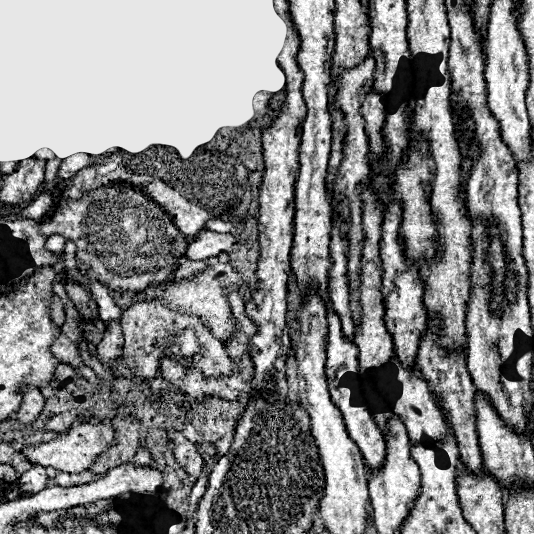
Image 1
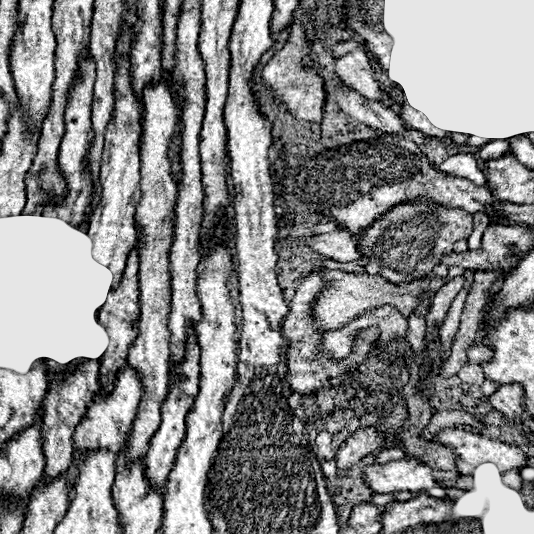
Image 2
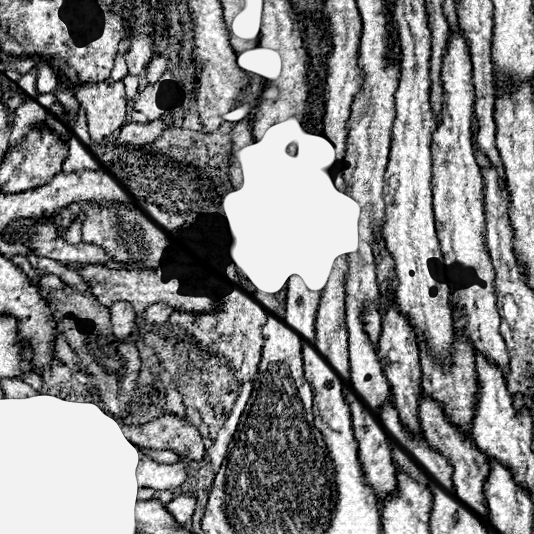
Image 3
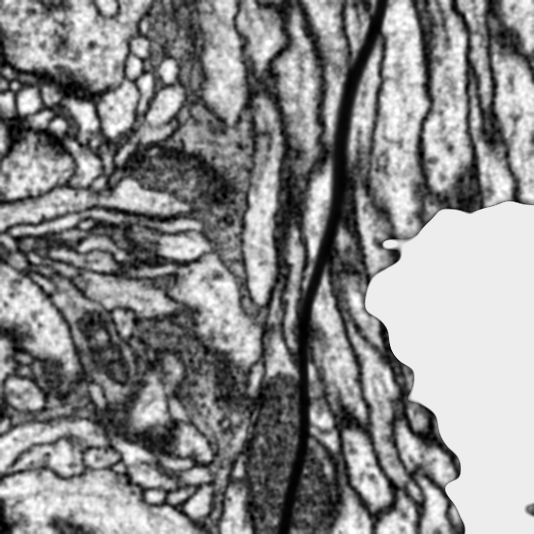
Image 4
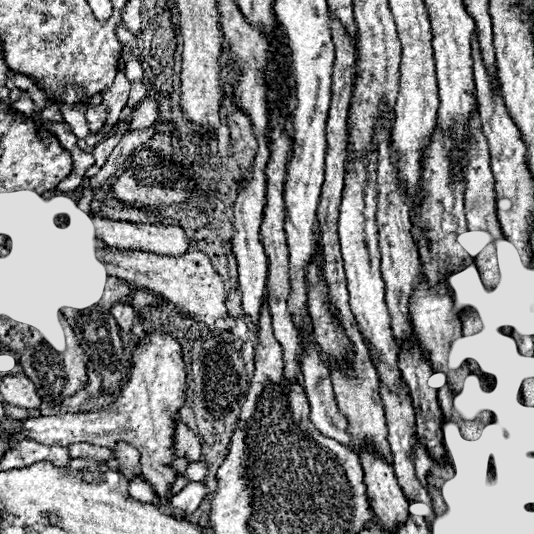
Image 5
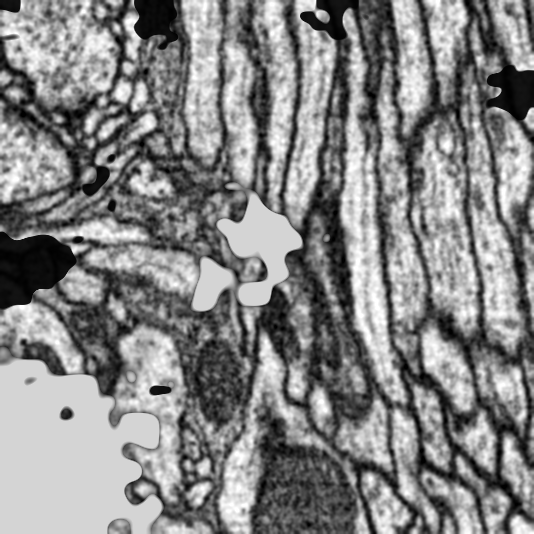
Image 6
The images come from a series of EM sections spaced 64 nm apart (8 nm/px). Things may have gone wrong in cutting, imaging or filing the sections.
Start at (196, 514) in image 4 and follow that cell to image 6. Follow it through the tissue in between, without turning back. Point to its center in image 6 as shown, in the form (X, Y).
(198, 494)

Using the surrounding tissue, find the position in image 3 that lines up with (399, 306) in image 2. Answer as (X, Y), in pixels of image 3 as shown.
(143, 298)

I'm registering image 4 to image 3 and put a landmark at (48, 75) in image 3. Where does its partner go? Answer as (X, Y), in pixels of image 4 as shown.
(56, 84)

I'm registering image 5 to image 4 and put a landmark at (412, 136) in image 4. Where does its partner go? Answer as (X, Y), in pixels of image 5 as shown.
(427, 138)

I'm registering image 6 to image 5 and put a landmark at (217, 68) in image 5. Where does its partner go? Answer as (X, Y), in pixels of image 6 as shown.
(224, 74)

